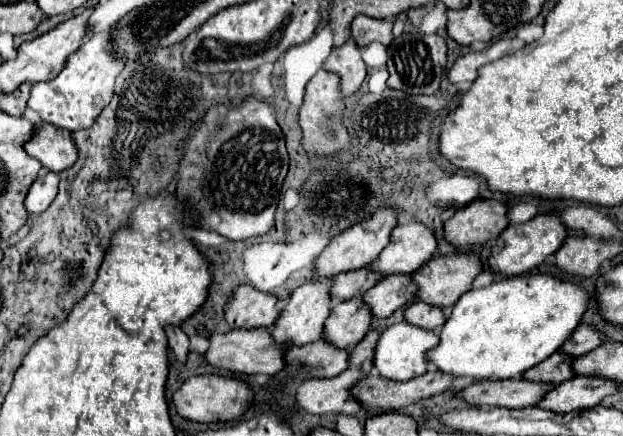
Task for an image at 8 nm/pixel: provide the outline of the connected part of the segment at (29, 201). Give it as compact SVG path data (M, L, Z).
M44 172L30 184L24 198L24 208L30 214L40 214L52 204L52 200L56 198L56 192L58 192L58 174Z

